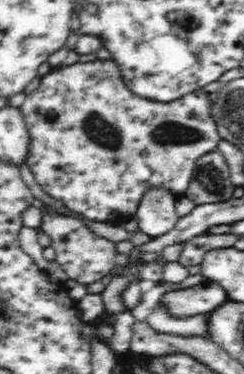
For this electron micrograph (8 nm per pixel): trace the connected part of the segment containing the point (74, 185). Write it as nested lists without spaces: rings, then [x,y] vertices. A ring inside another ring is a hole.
[[[96,59],[90,62],[78,62],[60,69],[52,68],[49,73],[41,78],[38,88],[25,96],[20,108],[29,134],[29,149],[26,153],[25,162],[30,167],[36,182],[40,184],[44,192],[55,199],[62,200],[64,207],[70,209],[72,213],[77,212],[90,221],[104,223],[117,222],[121,216],[136,215],[144,191],[147,191],[150,187],[167,188],[176,196],[182,196],[188,190],[190,180],[192,180],[192,170],[194,170],[196,161],[199,160],[200,156],[216,151],[222,139],[218,132],[218,125],[211,115],[212,97],[212,95],[200,89],[198,92],[184,94],[182,98],[172,102],[156,102],[155,100],[142,98],[134,94],[124,84],[120,68],[118,68],[118,65],[113,60],[102,61]]]

